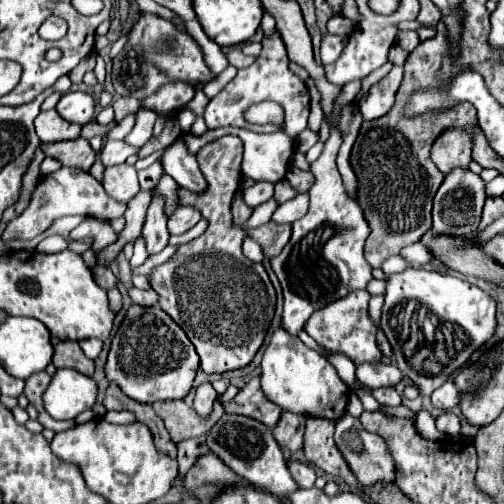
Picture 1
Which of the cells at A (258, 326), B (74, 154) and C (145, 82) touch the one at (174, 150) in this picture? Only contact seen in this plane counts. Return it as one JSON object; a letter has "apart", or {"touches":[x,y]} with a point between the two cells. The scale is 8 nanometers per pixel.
{"A":{"touches":[202,176]},"B":"apart","C":"apart"}

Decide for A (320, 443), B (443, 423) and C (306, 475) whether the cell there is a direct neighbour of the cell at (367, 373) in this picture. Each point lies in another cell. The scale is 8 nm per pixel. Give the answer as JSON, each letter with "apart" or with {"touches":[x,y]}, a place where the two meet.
{"A":"apart","B":"apart","C":"apart"}

